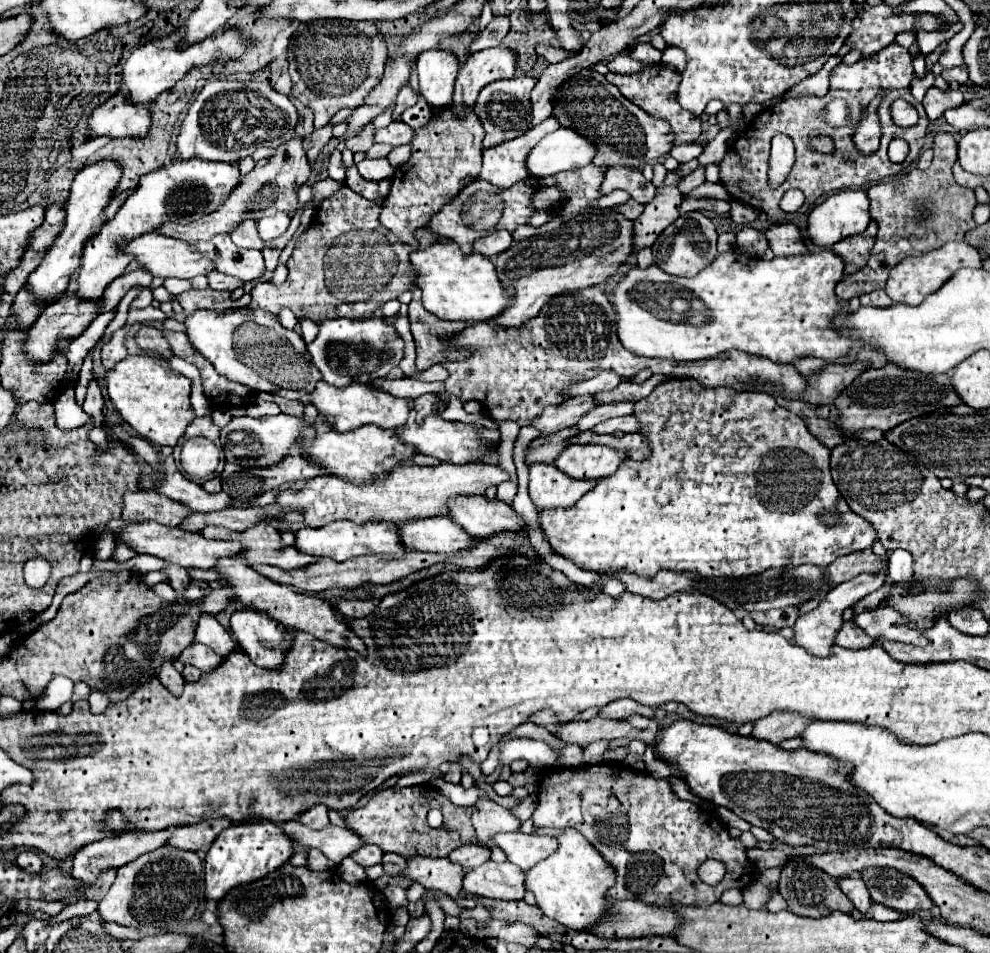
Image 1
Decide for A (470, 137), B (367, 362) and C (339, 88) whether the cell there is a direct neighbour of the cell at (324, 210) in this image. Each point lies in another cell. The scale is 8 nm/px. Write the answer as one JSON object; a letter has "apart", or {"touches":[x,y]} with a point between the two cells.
{"A":{"touches":[378,218]},"B":{"touches":[347,318]},"C":"apart"}

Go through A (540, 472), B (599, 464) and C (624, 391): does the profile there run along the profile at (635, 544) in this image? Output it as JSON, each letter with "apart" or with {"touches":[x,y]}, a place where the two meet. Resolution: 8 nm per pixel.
{"A":{"touches":[573,503]},"B":{"touches":[611,473]},"C":{"touches":[651,391]}}

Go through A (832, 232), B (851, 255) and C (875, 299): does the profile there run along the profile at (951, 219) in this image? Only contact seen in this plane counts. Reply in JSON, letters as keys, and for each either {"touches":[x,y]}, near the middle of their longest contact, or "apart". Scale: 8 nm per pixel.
{"A":{"touches":[869,206]},"B":{"touches":[869,251]},"C":{"touches":[871,291]}}

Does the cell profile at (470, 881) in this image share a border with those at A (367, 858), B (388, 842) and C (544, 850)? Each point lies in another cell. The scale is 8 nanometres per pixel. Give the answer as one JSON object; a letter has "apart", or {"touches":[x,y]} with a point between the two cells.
{"A":"apart","B":"apart","C":{"touches":[515,864]}}

